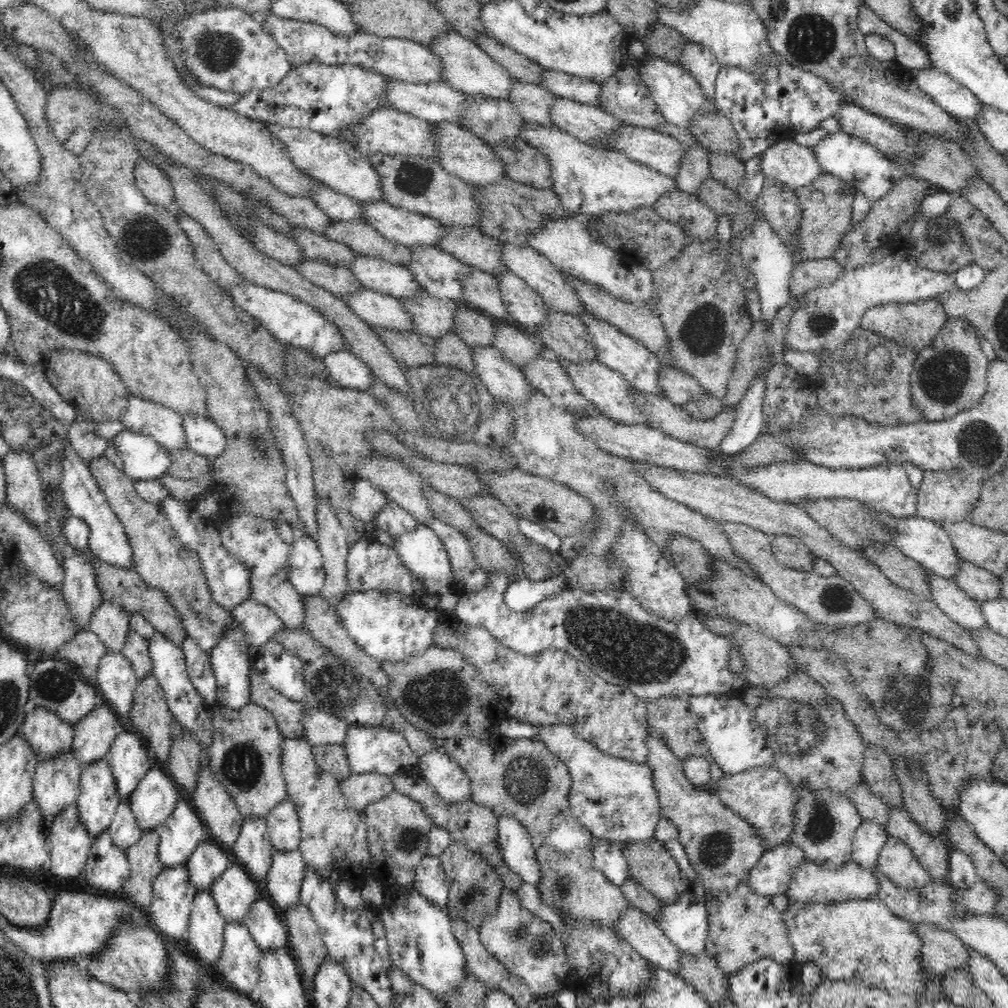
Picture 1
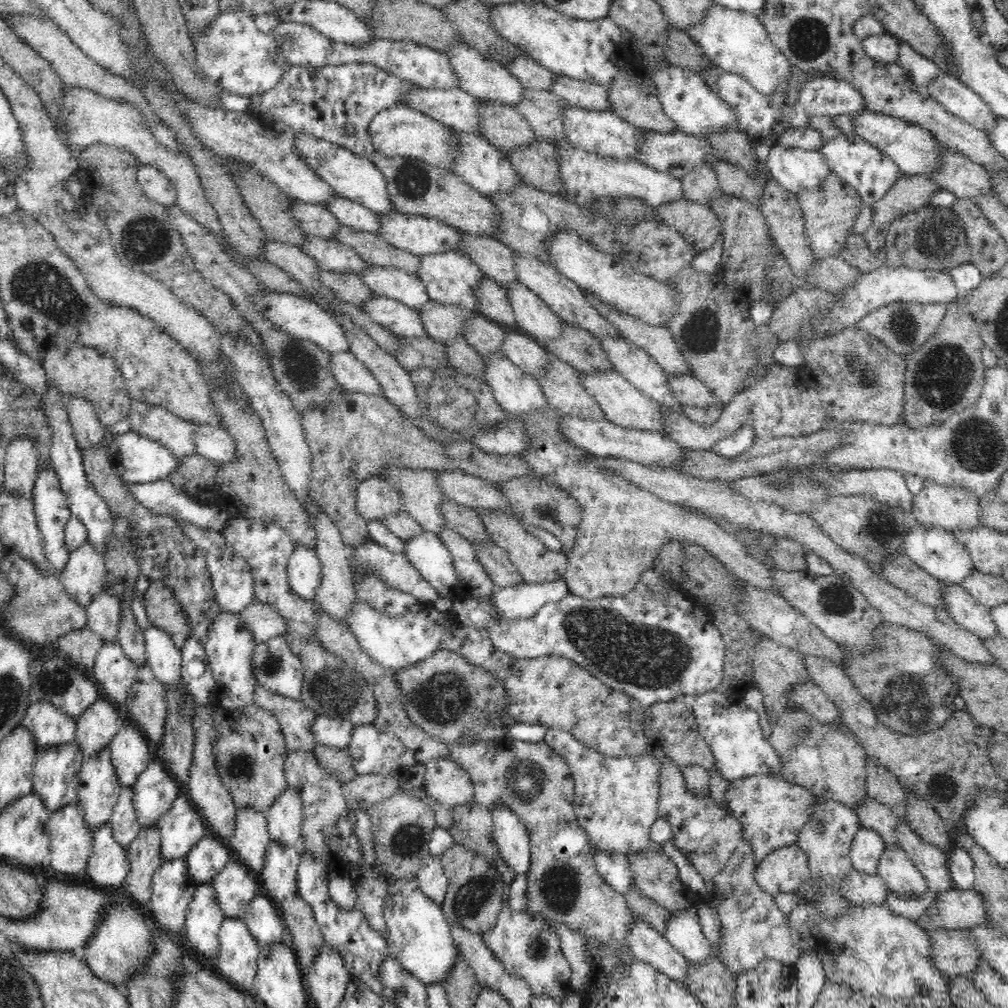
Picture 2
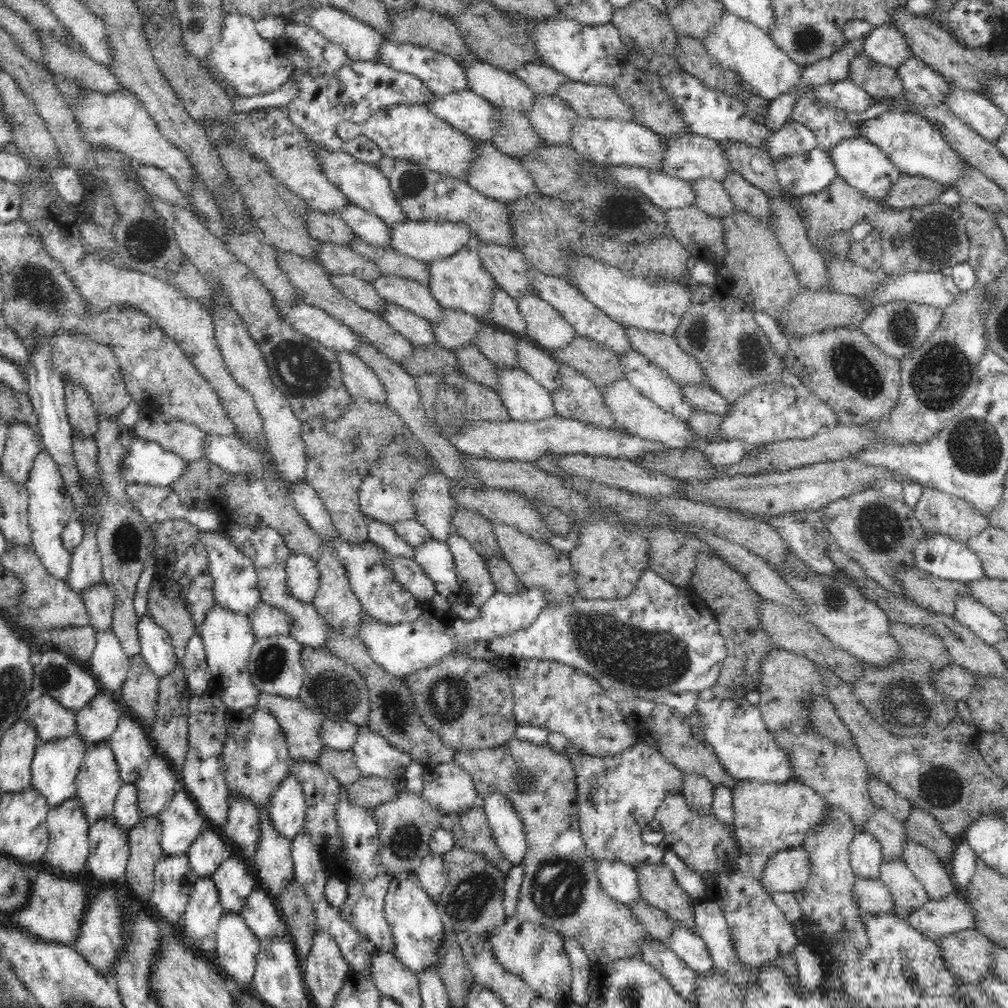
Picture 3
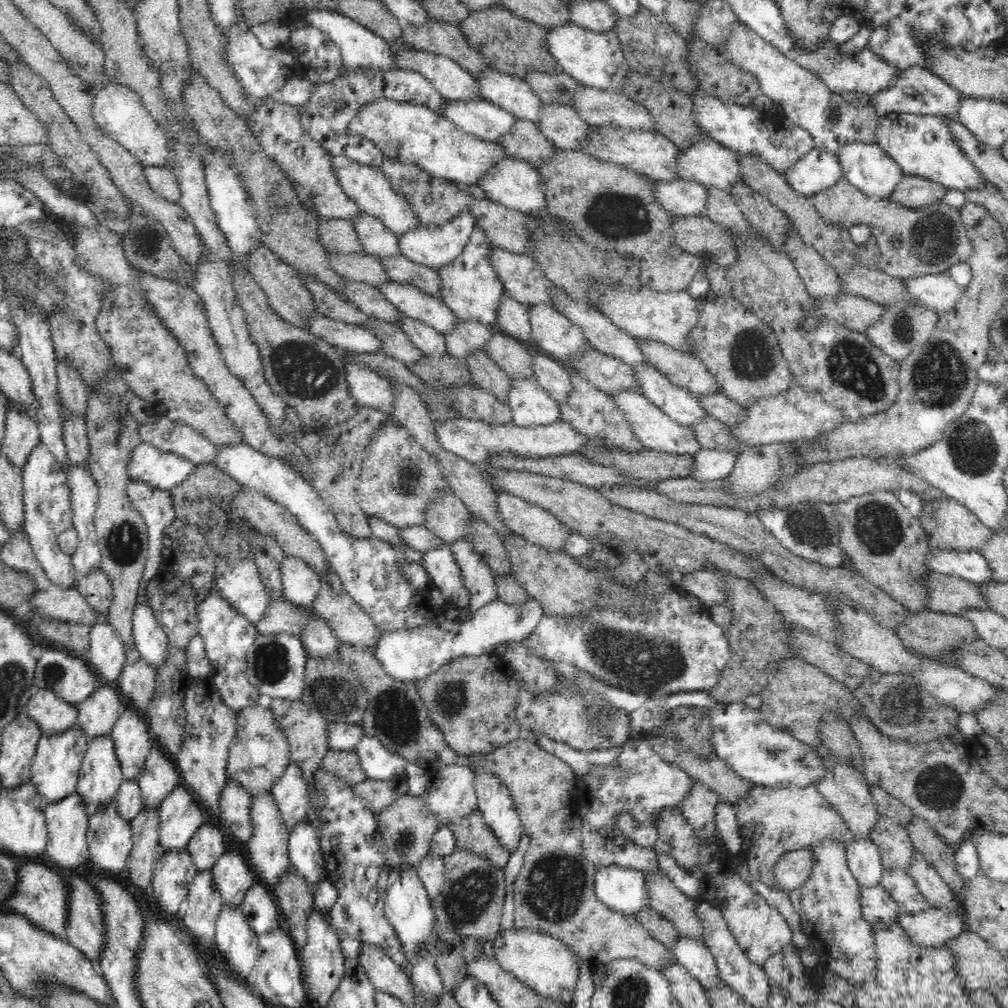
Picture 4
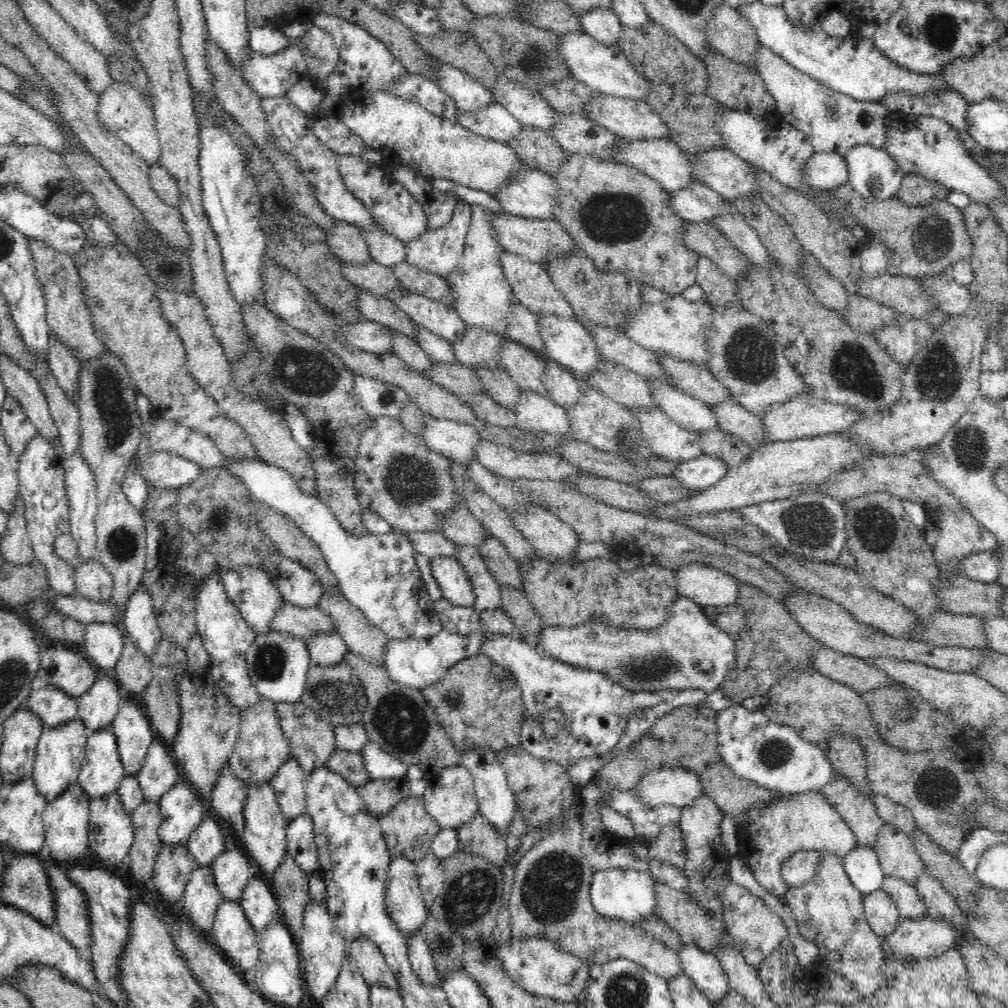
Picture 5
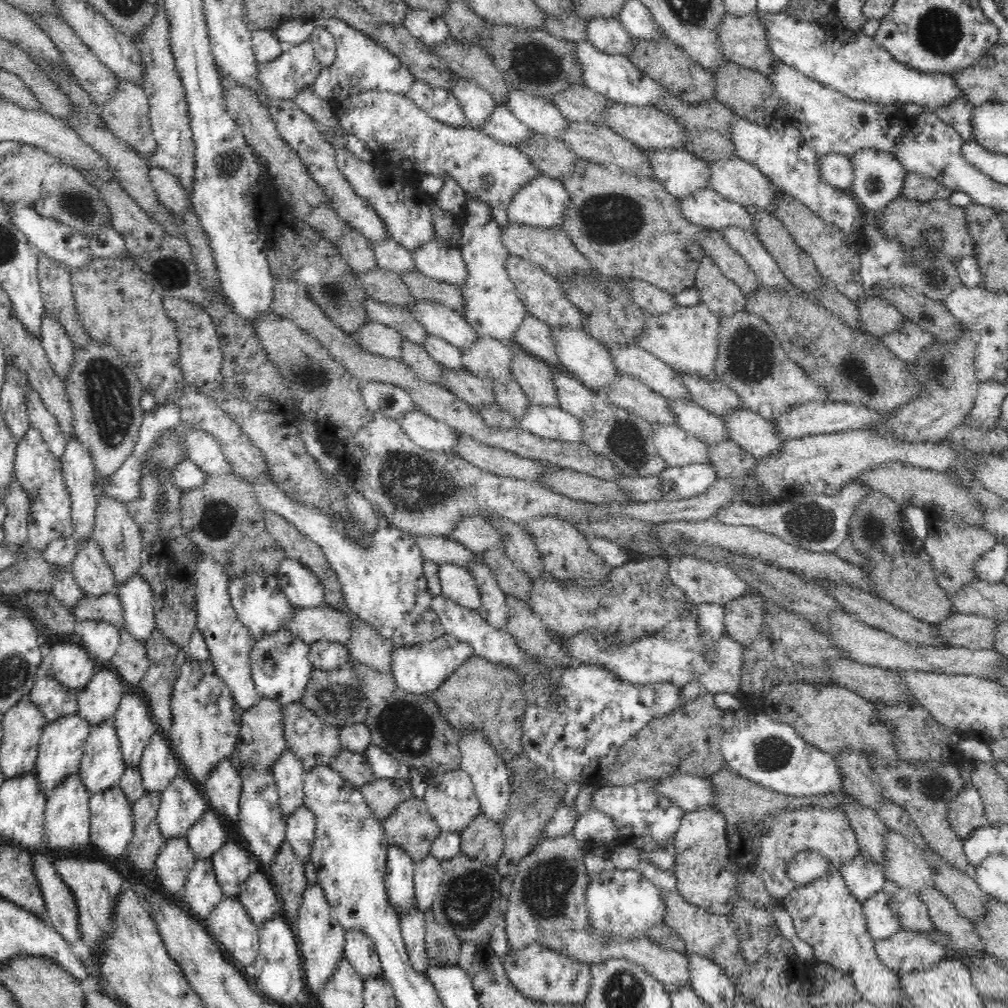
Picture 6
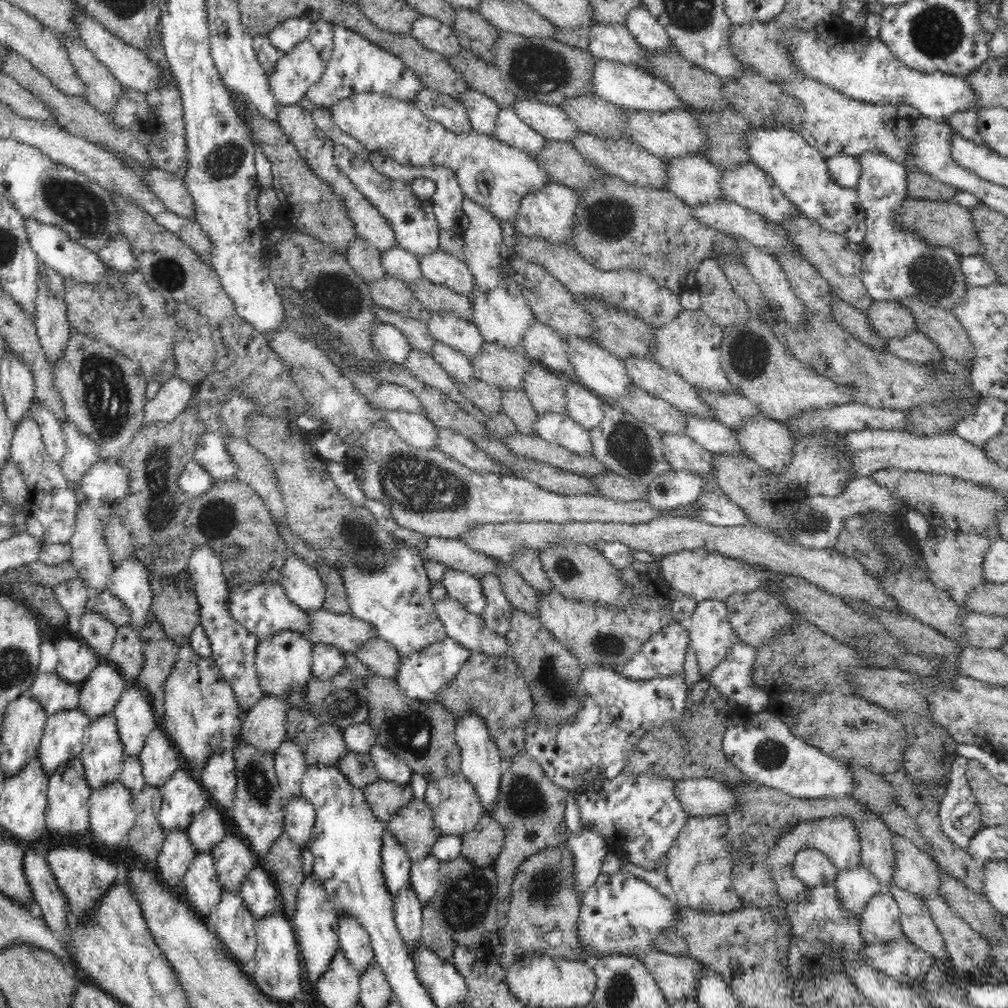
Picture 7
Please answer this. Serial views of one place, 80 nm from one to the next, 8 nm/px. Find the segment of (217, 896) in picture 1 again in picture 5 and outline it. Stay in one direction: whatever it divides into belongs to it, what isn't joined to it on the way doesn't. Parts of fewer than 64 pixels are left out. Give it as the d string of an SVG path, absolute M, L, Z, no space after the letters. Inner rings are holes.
M225 849L210 865L217 888L226 901L239 902L250 879L261 876L258 865L238 849Z

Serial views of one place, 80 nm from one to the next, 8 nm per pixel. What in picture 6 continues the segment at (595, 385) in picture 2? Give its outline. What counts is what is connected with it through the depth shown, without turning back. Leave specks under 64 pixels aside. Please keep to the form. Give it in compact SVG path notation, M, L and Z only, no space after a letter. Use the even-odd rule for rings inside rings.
M652 424L654 445L658 454L665 460L666 466L686 466L686 464L706 464L709 462L708 445L695 436L690 436L678 424Z

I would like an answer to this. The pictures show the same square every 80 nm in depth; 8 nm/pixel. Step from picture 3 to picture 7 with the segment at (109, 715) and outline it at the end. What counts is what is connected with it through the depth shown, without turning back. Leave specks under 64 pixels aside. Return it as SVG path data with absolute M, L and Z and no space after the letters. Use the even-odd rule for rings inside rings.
M108 662L95 666L94 671L79 686L79 706L90 720L114 710L121 694L126 690L126 679Z

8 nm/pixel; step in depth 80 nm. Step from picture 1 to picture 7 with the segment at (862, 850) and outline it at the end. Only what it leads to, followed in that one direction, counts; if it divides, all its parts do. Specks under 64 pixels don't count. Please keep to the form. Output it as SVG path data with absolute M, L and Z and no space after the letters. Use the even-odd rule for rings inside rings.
M862 865L854 870L839 871L835 884L841 904L849 912L860 915L870 899L885 890L881 882Z

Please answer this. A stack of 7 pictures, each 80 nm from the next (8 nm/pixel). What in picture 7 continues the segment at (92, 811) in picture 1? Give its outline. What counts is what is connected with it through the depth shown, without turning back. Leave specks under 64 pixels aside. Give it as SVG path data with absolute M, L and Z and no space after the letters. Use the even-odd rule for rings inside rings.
M114 711L91 721L83 744L81 760L86 781L92 789L100 788L120 778L126 755Z

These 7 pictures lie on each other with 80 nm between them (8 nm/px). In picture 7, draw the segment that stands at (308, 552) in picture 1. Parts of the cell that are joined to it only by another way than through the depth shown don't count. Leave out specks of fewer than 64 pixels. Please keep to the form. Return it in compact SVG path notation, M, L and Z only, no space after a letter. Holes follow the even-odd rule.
M290 554L280 570L279 583L285 588L288 598L304 611L318 611L323 609L326 587L319 572L310 563L306 563L302 557Z

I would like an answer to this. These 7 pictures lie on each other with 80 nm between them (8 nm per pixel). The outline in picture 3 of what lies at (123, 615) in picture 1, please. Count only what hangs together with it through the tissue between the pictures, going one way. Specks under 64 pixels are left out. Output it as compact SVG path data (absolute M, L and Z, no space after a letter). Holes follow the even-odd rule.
M102 580L98 584L87 586L82 595L89 612L90 626L94 631L112 632L112 618L116 606L114 591Z

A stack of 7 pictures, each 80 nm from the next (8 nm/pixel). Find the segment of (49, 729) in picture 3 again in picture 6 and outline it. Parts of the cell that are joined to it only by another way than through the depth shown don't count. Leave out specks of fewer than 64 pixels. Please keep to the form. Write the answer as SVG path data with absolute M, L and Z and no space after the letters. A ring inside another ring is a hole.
M38 676L28 695L32 703L44 713L46 722L78 712L77 692L63 686L51 676Z

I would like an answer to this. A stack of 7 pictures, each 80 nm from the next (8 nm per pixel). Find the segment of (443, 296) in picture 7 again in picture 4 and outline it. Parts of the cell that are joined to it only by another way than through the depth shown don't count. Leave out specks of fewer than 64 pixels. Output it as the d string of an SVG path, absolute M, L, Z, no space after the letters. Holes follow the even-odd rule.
M402 254L380 260L391 281L417 286L422 292L442 299L442 285L438 271L411 262Z

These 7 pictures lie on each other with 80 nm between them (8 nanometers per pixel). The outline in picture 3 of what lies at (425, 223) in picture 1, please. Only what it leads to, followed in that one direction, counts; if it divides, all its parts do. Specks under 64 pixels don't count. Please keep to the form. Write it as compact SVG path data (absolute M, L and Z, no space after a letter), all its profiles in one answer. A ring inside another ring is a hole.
M407 219L390 228L390 244L399 253L430 264L456 254L461 248L467 245L471 235L472 229L464 221L439 222Z

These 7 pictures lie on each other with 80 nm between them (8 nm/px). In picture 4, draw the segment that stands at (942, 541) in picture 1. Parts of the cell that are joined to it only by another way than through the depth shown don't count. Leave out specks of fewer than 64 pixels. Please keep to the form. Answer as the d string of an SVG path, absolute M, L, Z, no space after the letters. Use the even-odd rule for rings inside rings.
M930 548L926 565L931 572L960 577L979 585L992 581L990 563L980 550L954 550L953 548L931 550Z

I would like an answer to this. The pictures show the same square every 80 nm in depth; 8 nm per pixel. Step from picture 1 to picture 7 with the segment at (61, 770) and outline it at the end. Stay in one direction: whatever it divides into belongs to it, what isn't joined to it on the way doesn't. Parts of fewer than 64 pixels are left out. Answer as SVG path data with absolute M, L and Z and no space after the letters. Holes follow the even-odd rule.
M80 706L47 715L39 746L39 759L48 778L58 766L81 758L91 721Z

